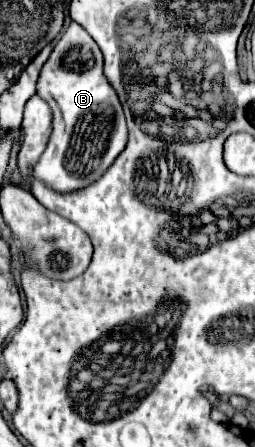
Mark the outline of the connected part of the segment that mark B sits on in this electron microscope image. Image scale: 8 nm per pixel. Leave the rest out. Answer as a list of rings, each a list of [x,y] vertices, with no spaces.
[[[72,22],[68,30],[62,34],[62,38],[58,40],[58,44],[54,46],[50,58],[42,66],[36,92],[52,110],[52,134],[32,176],[36,180],[40,178],[44,184],[48,184],[48,188],[56,192],[74,192],[74,190],[86,188],[88,184],[94,184],[110,168],[110,164],[118,158],[118,154],[126,148],[128,132],[126,132],[122,104],[114,88],[110,86],[108,78],[104,76],[102,52],[98,44],[92,40],[92,36],[80,24]]]

